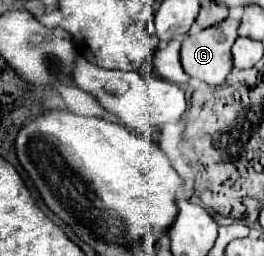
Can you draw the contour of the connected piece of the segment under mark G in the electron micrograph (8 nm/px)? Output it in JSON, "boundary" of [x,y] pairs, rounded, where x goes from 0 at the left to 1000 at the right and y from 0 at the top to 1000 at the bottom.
{"boundary":[[[860,70],[830,102],[799,102],[784,117],[761,117],[754,133],[708,141],[701,164],[693,164],[693,188],[686,188],[686,242],[693,242],[701,281],[723,305],[746,305],[746,313],[784,320],[784,328],[837,328],[837,320],[852,320],[860,289],[883,266],[875,180],[898,156],[898,109],[905,109],[905,94],[913,94],[913,78]]]}

